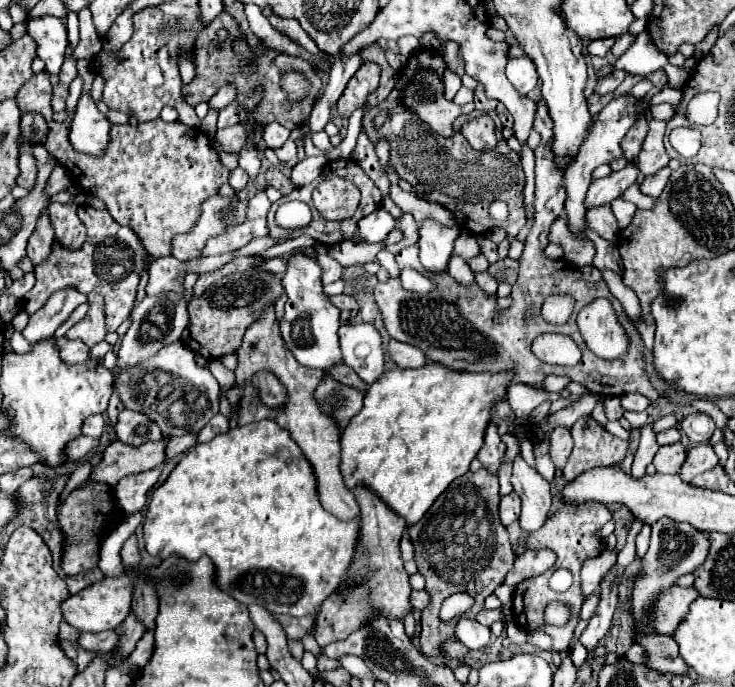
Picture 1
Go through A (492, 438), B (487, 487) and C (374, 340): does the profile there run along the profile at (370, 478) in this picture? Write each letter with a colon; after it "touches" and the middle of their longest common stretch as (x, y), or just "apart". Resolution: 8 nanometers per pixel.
A: touches (482, 439)
B: touches (436, 499)
C: touches (378, 378)

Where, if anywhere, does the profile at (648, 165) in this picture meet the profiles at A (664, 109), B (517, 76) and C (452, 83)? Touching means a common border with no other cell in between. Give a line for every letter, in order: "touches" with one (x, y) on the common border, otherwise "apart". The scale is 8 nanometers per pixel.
A: touches (659, 119)
B: apart
C: apart

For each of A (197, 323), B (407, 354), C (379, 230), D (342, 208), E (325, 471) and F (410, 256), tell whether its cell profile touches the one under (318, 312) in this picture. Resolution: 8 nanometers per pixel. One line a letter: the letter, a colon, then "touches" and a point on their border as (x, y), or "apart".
A: touches (281, 284)
B: apart
C: apart
D: apart
E: touches (296, 358)
F: apart

